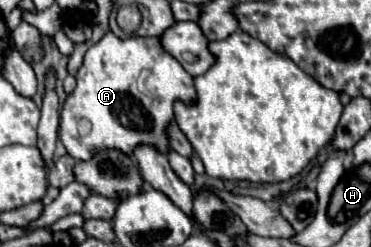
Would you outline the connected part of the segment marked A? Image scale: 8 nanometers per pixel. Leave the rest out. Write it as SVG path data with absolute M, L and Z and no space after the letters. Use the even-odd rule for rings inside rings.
M106 32L86 50L84 62L76 72L76 80L78 86L72 94L68 94L60 112L60 142L76 160L88 160L100 148L116 148L124 154L132 154L132 146L140 142L168 152L166 126L168 120L174 118L174 100L192 102L196 98L192 76L160 46L158 38L118 38L112 32ZM142 70L150 70L146 88L152 96L146 96L136 88L136 80ZM84 118L92 126L86 136L82 130Z

